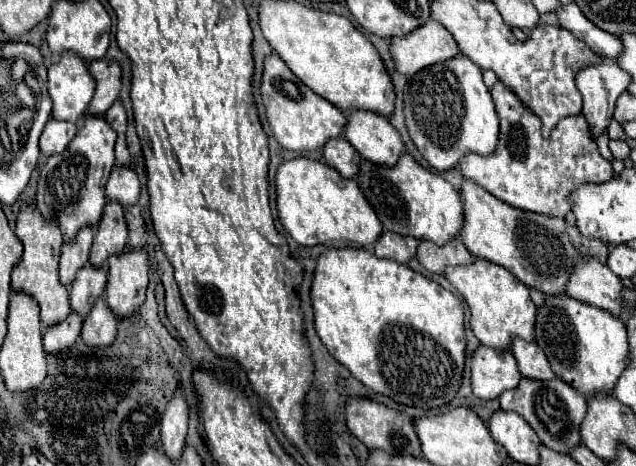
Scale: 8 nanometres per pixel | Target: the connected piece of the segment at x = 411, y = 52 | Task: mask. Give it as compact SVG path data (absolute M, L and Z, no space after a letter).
M429 19L423 27L417 27L405 37L391 37L389 53L397 67L397 73L411 77L427 65L455 57L459 53L459 47L453 35L445 31L445 27Z

